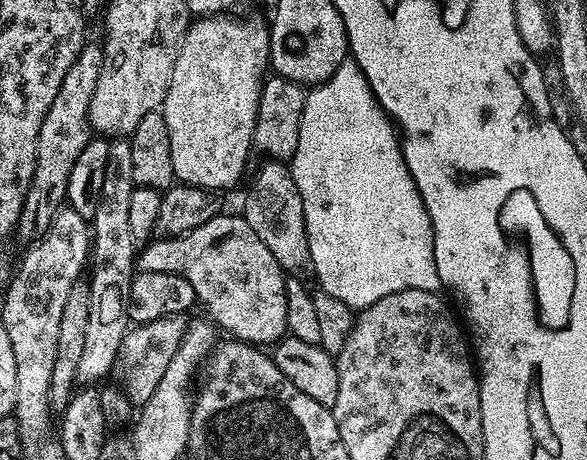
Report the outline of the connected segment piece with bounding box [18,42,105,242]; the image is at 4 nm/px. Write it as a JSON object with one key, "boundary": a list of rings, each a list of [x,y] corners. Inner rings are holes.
{"boundary":[[[85,43],[70,70],[66,70],[66,78],[62,78],[62,86],[58,86],[58,95],[54,97],[50,110],[46,110],[46,118],[42,118],[42,130],[38,130],[34,178],[24,199],[18,225],[19,235],[24,235],[28,242],[40,237],[50,226],[50,222],[54,222],[54,214],[58,214],[58,210],[65,207],[70,170],[74,170],[74,162],[78,162],[90,139],[90,98],[94,98],[94,90],[100,72],[104,69],[104,61],[104,50],[99,43]]]}

